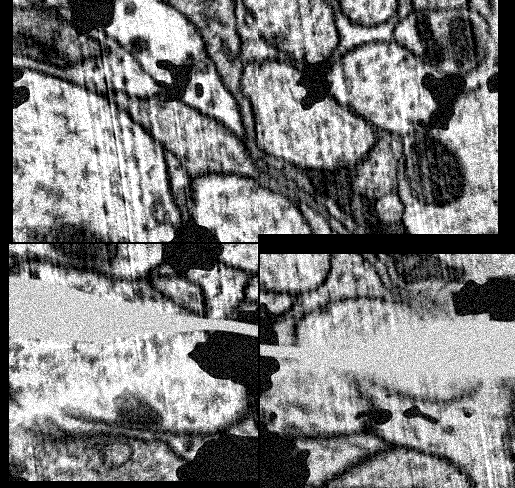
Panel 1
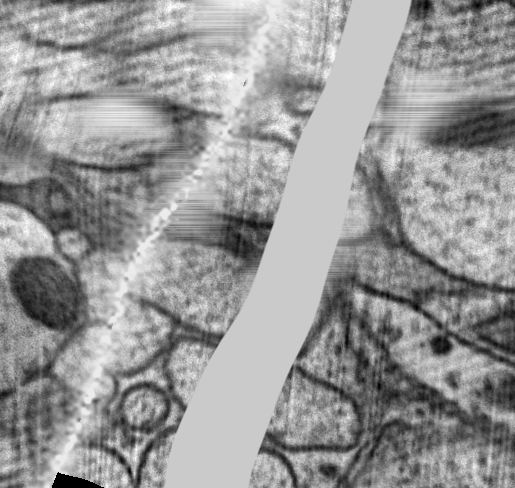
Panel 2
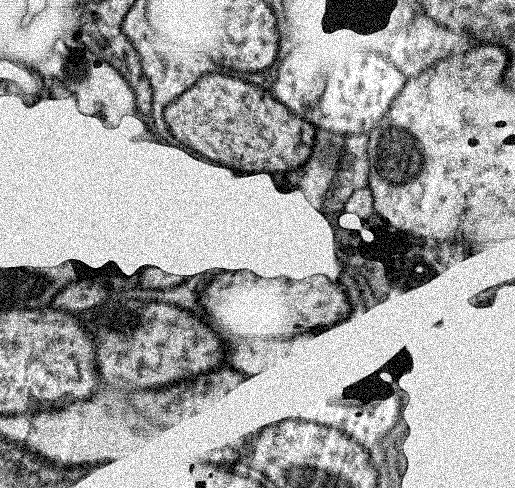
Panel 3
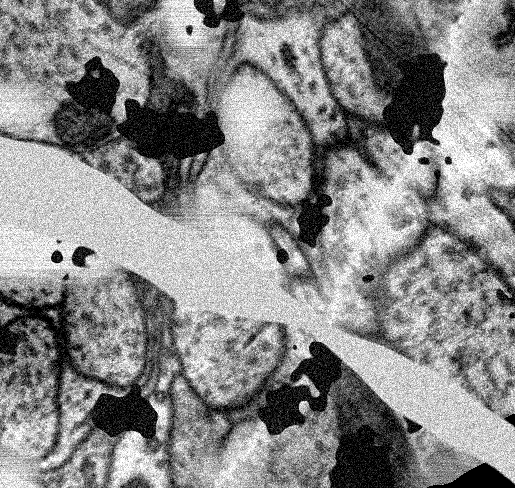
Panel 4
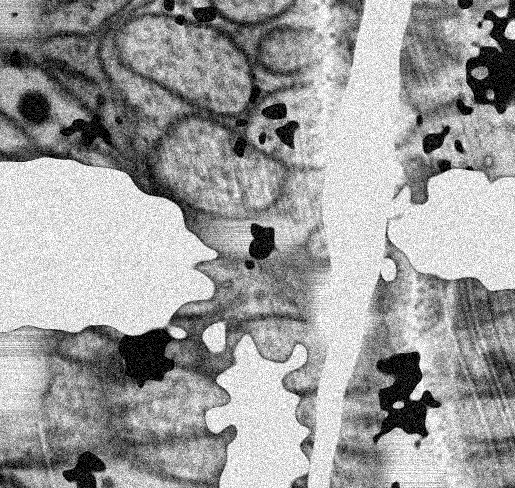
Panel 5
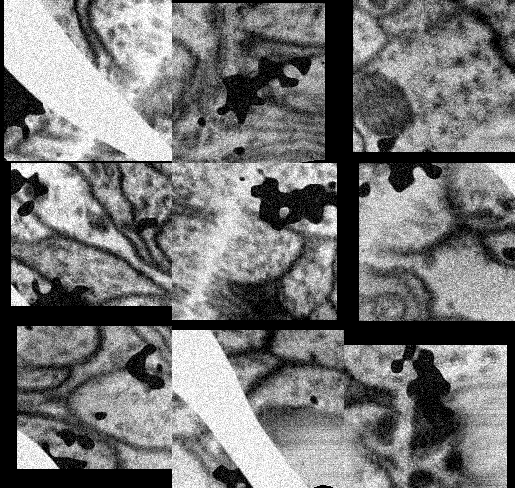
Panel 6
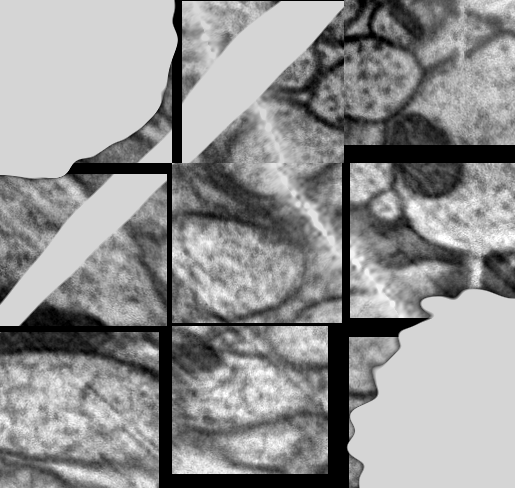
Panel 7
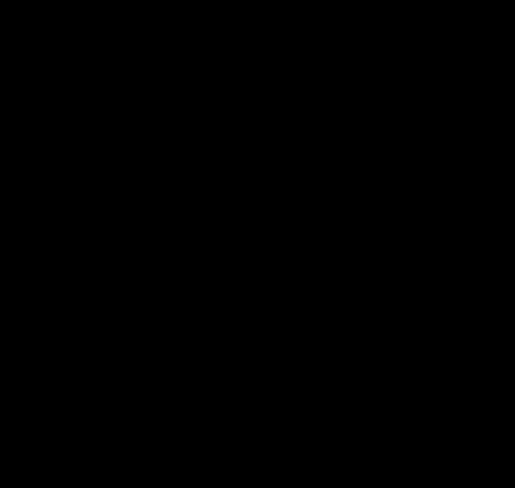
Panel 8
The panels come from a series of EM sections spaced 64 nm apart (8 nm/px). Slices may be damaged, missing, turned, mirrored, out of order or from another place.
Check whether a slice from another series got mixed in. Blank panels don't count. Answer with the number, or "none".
none

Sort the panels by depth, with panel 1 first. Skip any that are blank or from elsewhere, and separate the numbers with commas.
1, 2, 6, 7, 5, 4, 3

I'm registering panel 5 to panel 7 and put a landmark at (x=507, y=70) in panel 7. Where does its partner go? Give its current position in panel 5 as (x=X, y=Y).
(x=514, y=116)

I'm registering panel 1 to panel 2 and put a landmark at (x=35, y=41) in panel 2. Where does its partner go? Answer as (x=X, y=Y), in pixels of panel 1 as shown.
(x=435, y=459)

